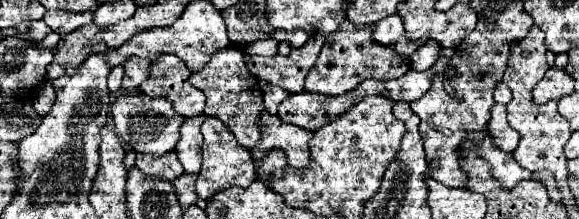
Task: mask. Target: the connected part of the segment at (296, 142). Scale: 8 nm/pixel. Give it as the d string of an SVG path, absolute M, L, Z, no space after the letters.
M261 112L261 140L249 150L253 160L259 160L259 156L265 156L271 150L283 150L287 162L291 166L309 166L309 134L307 130L301 130L299 126L285 124L277 116L271 116L269 112Z

